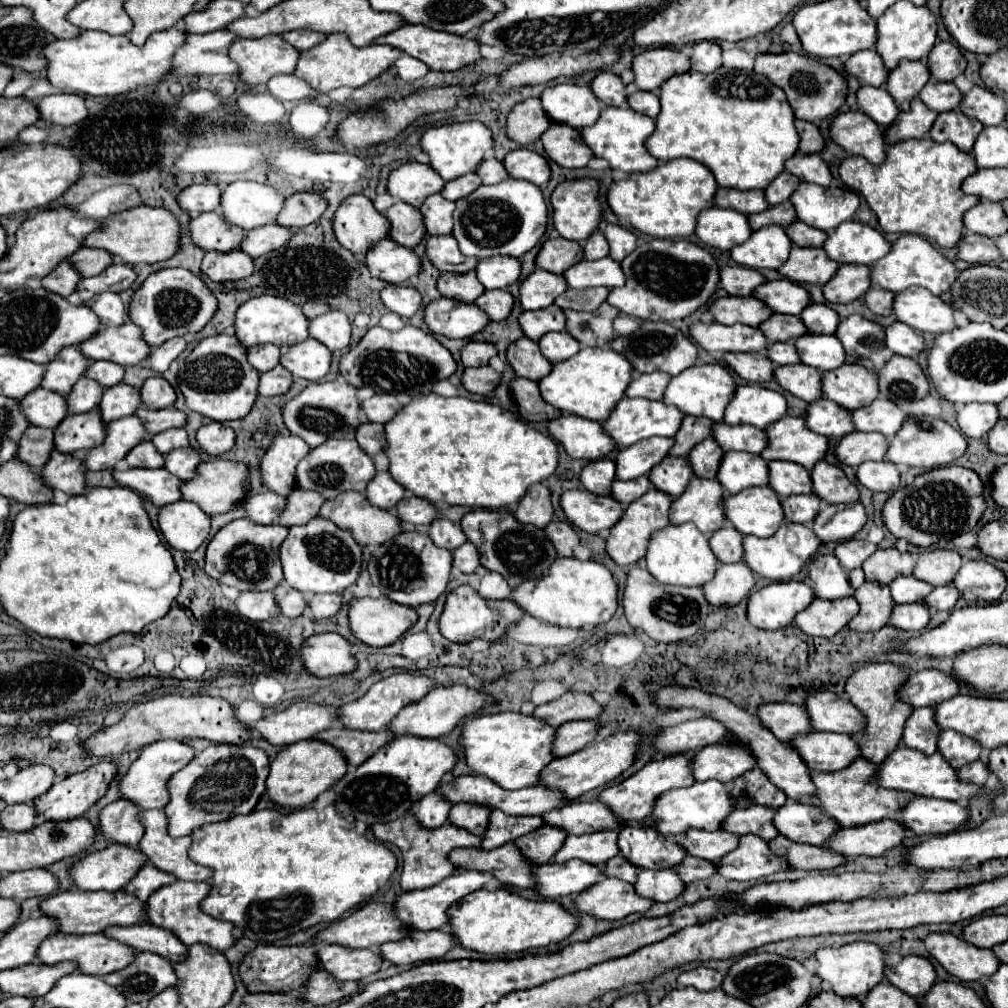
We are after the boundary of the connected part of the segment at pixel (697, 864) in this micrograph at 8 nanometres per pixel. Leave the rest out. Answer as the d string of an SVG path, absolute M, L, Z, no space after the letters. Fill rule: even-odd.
M687 856L685 862L681 862L681 866L675 868L679 872L679 876L683 878L683 882L695 882L695 880L703 880L709 878L713 874L717 874L717 864L703 860L703 858L695 858L695 856Z

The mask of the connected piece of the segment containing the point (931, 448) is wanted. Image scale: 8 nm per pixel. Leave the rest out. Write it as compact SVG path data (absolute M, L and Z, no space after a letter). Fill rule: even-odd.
M907 414L901 430L889 442L885 460L893 464L907 464L907 466L919 466L919 468L939 468L959 458L965 452L965 448L967 448L965 436L959 430L951 428L947 422L925 414Z

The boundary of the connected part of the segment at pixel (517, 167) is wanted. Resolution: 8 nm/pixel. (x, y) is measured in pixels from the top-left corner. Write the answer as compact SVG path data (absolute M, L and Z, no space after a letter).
M519 148L519 150L509 152L503 158L503 166L509 176L533 182L535 186L545 186L551 178L551 170L549 170L547 160L527 148Z

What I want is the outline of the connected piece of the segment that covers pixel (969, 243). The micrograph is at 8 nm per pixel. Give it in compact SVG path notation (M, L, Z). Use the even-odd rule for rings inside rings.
M967 234L959 242L959 252L957 258L965 260L969 264L987 264L999 260L999 250L995 242L987 236L977 236L977 234Z

